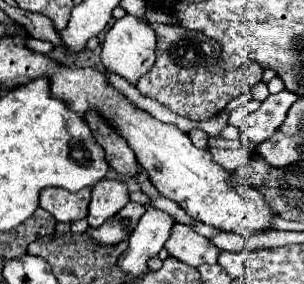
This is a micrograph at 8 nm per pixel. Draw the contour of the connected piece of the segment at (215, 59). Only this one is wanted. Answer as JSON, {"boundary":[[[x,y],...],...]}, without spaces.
{"boundary":[[[167,24],[151,26],[157,34],[157,60],[155,66],[139,78],[137,90],[179,116],[189,120],[209,120],[235,96],[249,92],[261,80],[263,68],[257,62],[247,62],[241,68],[225,70],[221,66],[221,46],[203,32]]]}

